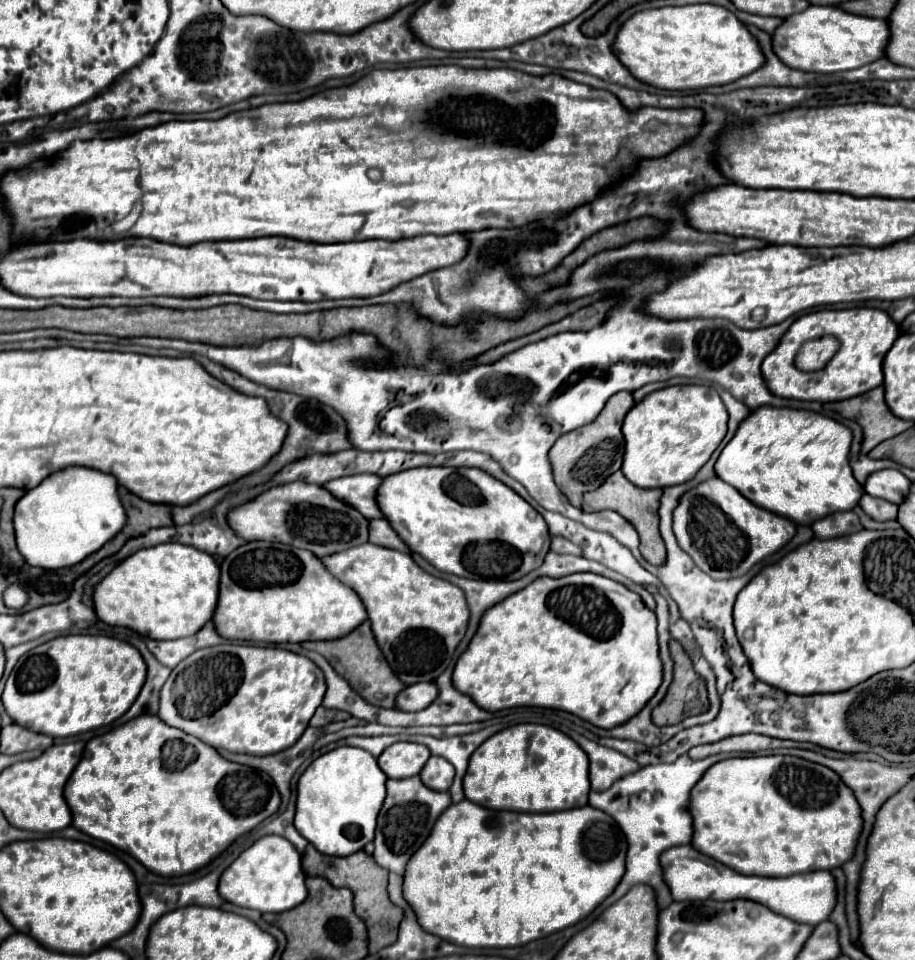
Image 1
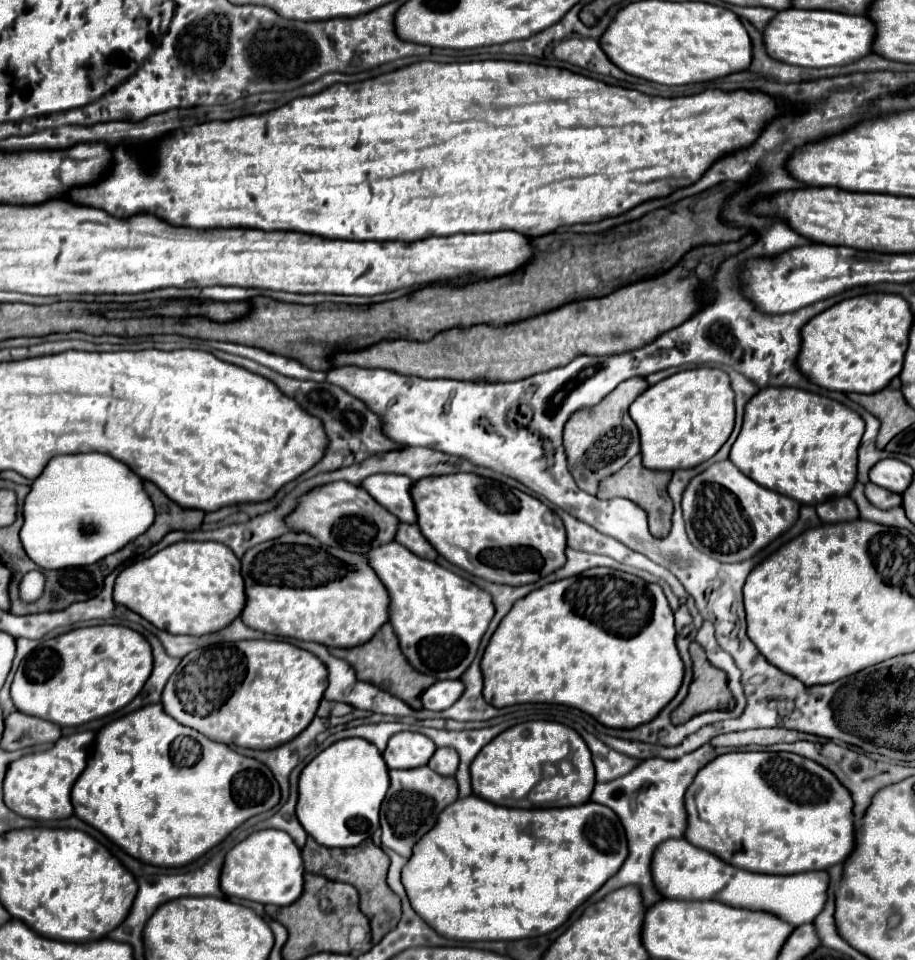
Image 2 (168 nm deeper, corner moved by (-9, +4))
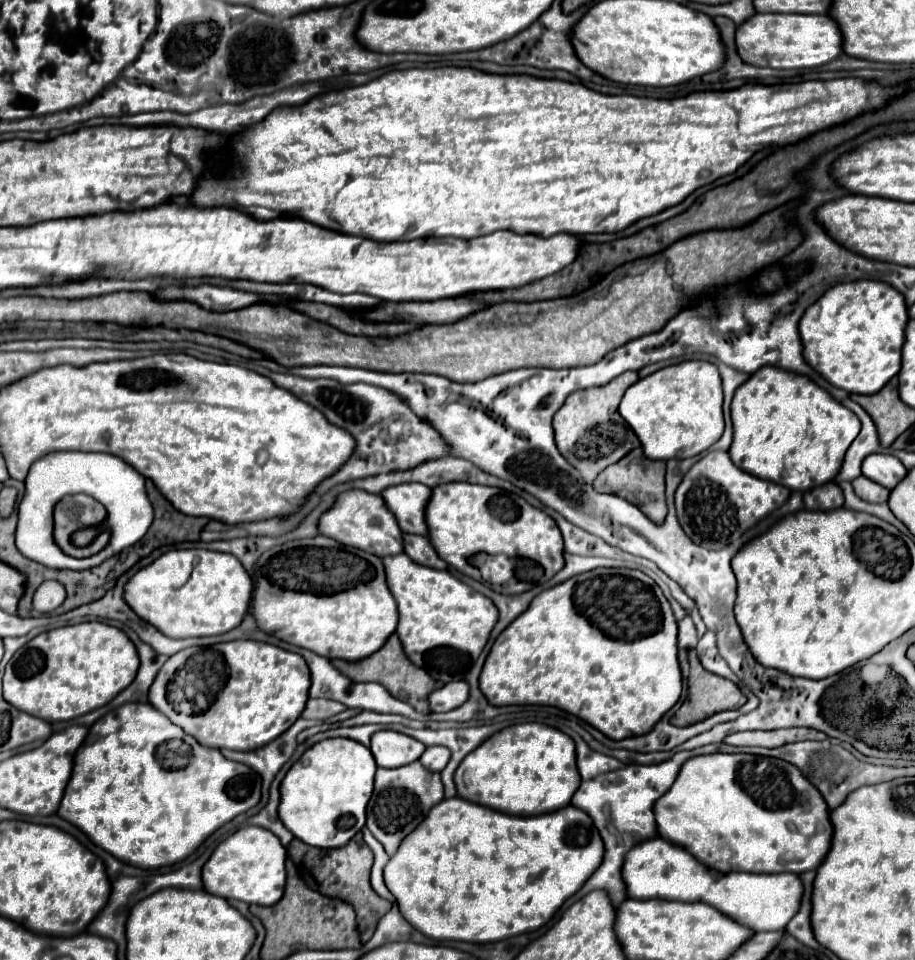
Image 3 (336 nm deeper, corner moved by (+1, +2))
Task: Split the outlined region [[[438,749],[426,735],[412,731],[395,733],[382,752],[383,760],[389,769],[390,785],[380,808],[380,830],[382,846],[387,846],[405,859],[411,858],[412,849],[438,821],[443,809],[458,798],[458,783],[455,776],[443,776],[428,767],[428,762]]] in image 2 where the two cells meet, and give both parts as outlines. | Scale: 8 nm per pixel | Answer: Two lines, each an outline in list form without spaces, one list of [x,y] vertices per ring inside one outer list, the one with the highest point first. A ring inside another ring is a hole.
[[[406,730],[389,739],[382,757],[389,770],[415,769],[428,765],[436,749],[426,735]]]
[[[428,765],[415,769],[389,770],[390,785],[380,808],[382,846],[387,846],[405,859],[411,858],[412,849],[438,821],[443,809],[458,798],[455,776],[443,776]]]

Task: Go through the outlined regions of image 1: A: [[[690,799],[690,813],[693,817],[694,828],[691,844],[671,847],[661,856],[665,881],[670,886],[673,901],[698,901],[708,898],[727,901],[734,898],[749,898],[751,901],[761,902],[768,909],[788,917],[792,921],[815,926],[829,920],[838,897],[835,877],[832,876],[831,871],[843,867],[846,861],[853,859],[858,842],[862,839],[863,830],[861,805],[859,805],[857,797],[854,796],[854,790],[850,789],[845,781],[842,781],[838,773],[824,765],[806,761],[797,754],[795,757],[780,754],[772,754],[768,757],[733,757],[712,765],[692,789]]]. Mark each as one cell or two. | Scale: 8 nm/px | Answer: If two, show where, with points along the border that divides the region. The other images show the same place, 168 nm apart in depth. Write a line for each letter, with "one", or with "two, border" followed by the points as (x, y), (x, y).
A: two, border (690, 844), (741, 874), (786, 876), (820, 869), (830, 871)

